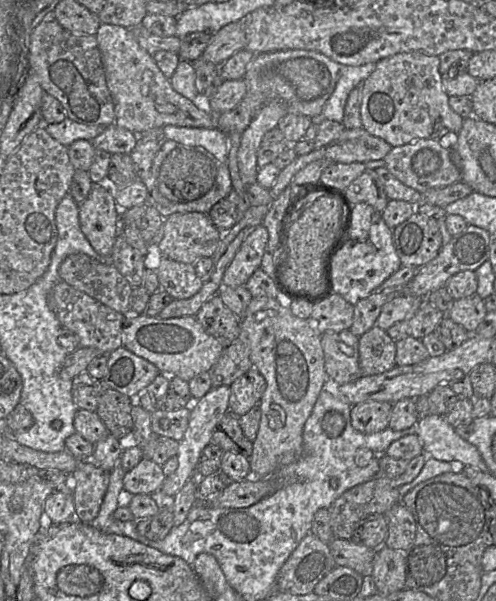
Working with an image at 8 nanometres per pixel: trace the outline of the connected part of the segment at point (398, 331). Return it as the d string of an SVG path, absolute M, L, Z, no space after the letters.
M423 299L419 309L411 318L394 324L387 330L387 333L395 342L406 337L421 340L433 333L444 317L445 313L432 306L427 299Z

